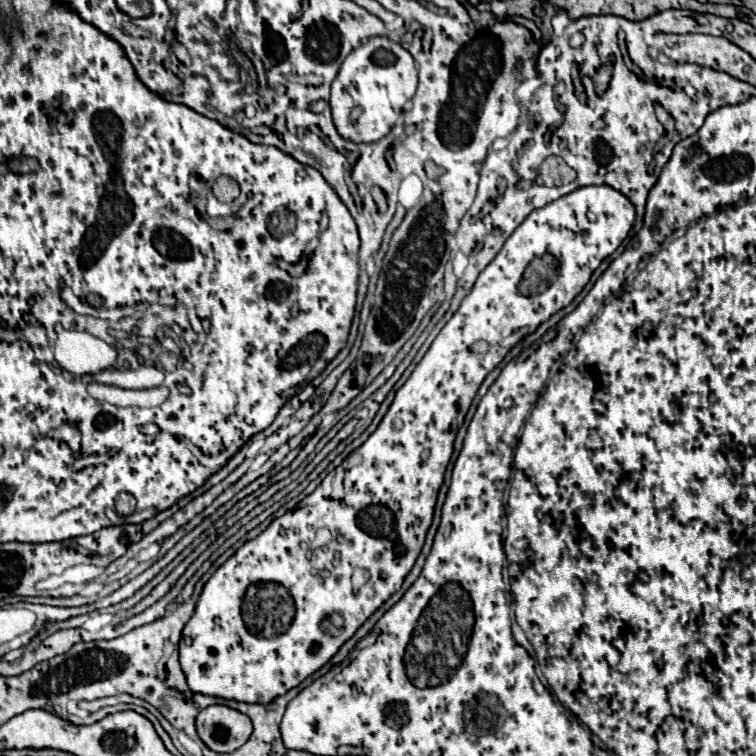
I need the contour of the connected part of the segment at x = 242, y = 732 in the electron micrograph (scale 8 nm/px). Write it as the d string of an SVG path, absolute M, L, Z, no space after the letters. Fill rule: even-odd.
M209 706L197 716L197 732L213 752L235 752L249 740L253 726L245 714L229 706Z

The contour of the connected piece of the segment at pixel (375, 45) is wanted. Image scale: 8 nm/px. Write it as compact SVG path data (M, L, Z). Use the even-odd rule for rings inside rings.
M373 36L361 42L341 64L331 84L331 110L337 130L353 142L377 142L389 134L405 102L417 90L417 68L413 56L387 36ZM377 52L381 58L377 60Z

